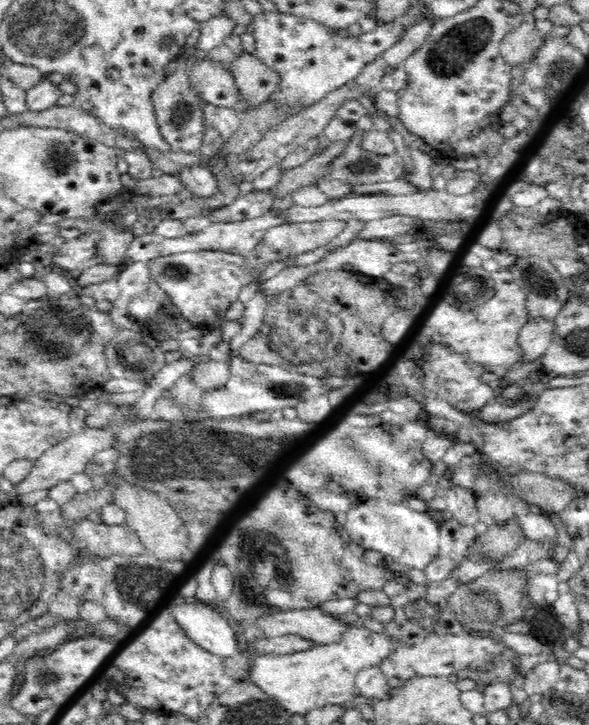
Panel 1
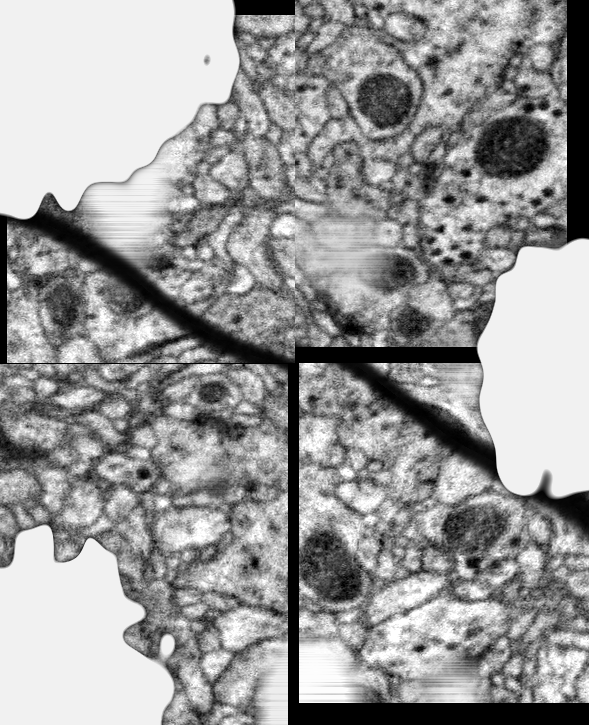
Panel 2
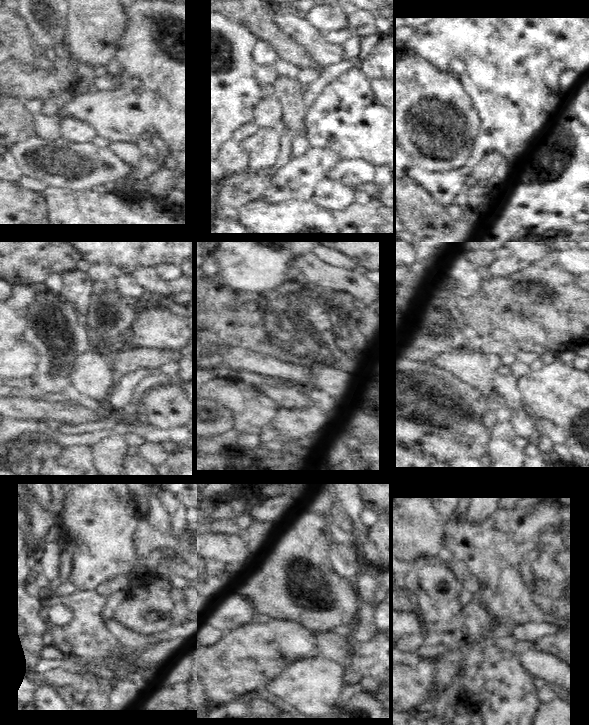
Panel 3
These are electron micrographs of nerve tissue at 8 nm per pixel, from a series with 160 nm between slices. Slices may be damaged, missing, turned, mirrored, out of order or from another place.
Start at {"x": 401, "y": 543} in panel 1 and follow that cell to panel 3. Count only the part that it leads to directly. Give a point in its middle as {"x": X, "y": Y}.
{"x": 230, "y": 548}

